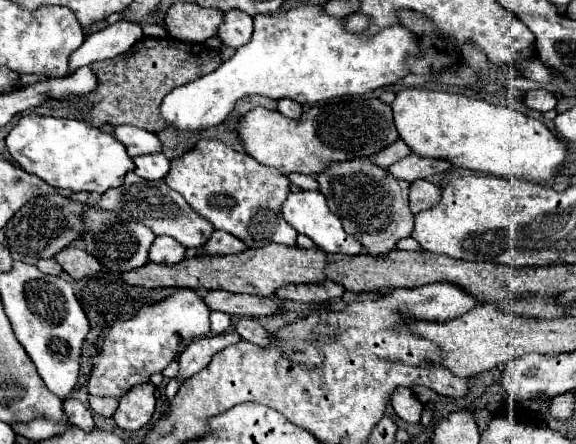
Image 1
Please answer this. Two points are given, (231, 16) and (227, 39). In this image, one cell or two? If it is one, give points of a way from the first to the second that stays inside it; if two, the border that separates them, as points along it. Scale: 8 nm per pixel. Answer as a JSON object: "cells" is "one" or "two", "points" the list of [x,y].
{"cells":"one","points":[[230,28]]}

